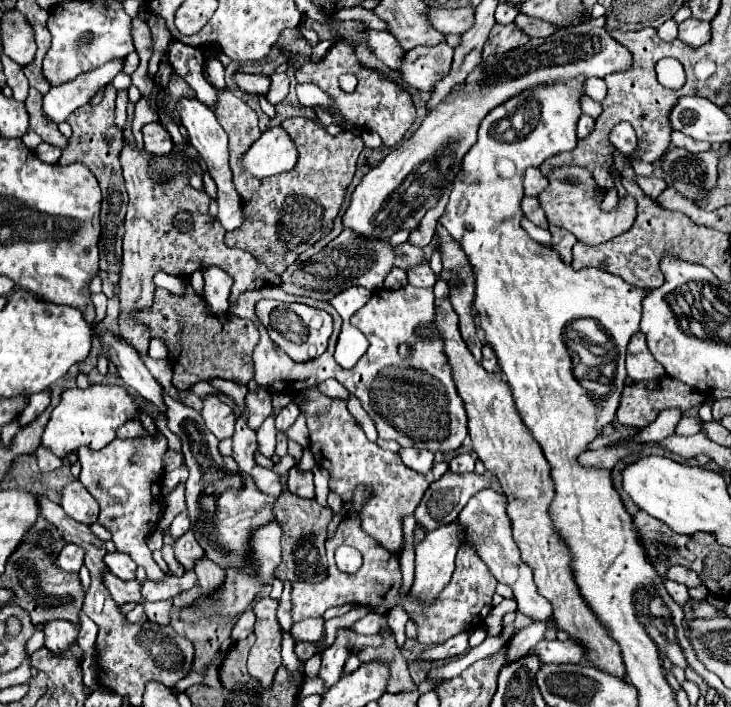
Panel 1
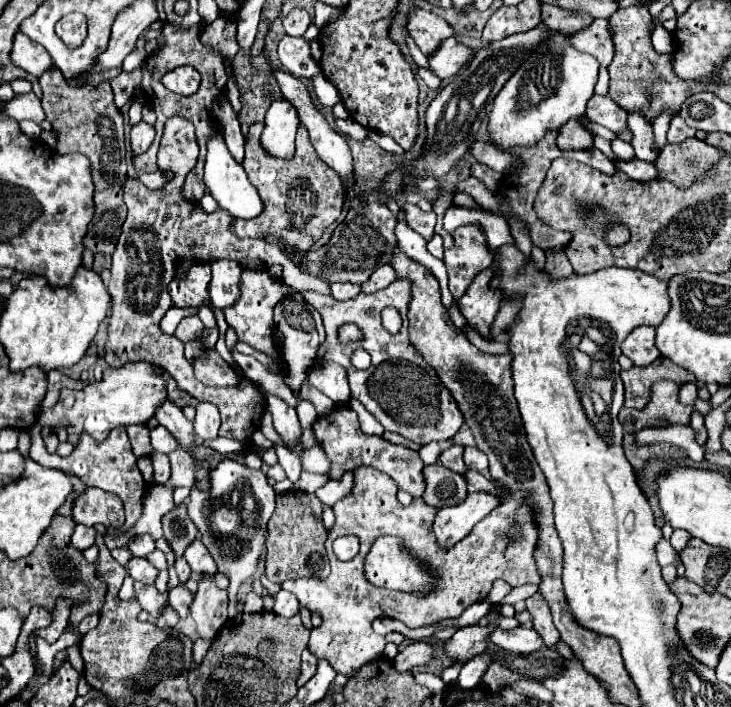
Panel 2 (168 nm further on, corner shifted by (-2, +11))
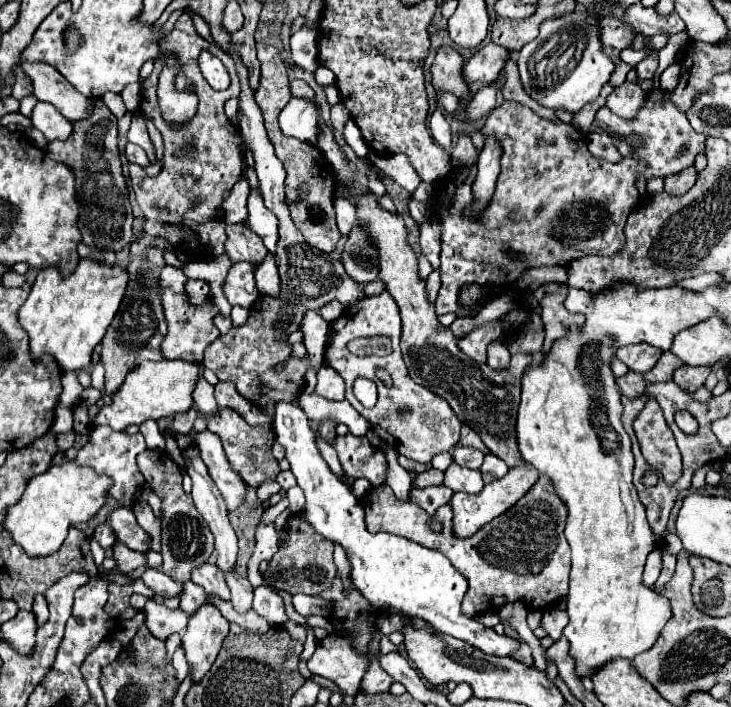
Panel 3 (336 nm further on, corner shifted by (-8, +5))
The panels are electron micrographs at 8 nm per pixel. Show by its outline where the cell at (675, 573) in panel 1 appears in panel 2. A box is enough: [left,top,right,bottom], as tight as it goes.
[658,539,682,567]

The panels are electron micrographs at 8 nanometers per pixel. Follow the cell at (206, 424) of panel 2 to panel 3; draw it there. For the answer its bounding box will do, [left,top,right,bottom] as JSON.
[194,431,246,511]

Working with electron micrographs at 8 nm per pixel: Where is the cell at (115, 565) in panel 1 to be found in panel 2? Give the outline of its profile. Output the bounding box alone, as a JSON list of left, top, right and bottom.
[126,557,158,583]

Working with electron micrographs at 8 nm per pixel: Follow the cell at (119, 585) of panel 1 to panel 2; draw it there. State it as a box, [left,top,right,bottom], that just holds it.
[134,581,166,619]

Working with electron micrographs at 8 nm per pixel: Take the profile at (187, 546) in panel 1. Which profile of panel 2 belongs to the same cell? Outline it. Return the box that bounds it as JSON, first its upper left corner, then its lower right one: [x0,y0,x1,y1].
[184,539,216,573]

